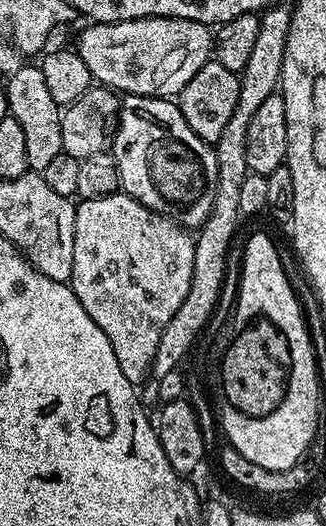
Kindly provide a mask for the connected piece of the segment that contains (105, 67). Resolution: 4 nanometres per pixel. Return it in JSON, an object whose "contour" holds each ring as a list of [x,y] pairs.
{"contour":[[[140,18],[134,21],[90,23],[80,35],[76,50],[93,80],[121,94],[171,98],[177,96],[186,82],[211,60],[214,51],[214,33],[205,23],[186,18]]]}

